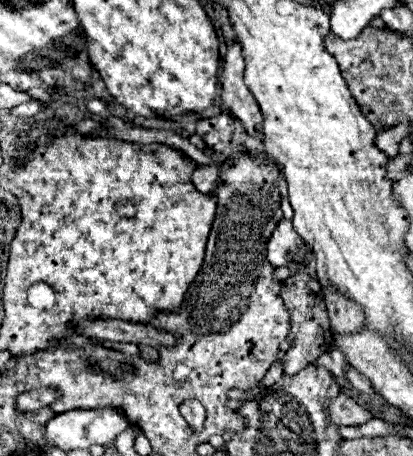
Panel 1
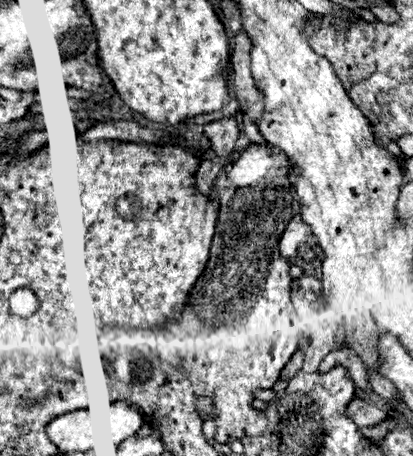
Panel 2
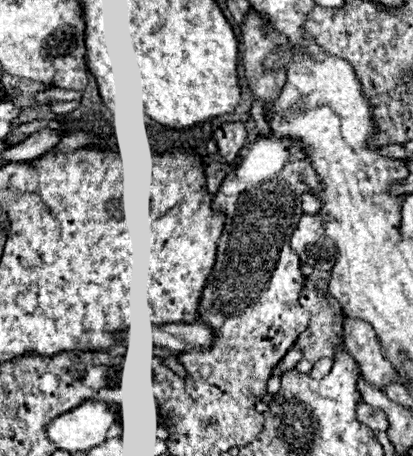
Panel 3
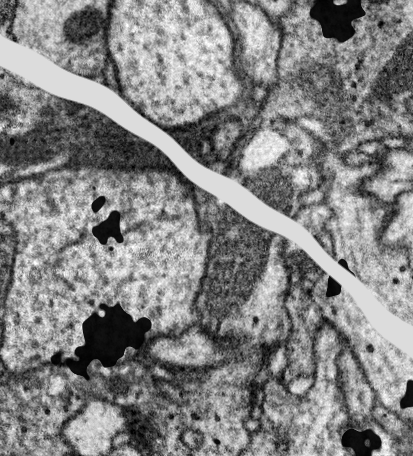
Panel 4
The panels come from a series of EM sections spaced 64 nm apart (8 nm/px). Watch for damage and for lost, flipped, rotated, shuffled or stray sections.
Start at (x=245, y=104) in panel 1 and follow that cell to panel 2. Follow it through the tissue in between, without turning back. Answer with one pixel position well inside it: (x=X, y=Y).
(x=245, y=91)

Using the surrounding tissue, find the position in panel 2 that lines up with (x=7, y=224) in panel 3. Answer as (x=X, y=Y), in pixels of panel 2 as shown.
(x=1, y=225)

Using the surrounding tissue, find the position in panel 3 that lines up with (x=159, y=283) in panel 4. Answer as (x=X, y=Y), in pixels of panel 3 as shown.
(x=171, y=275)

